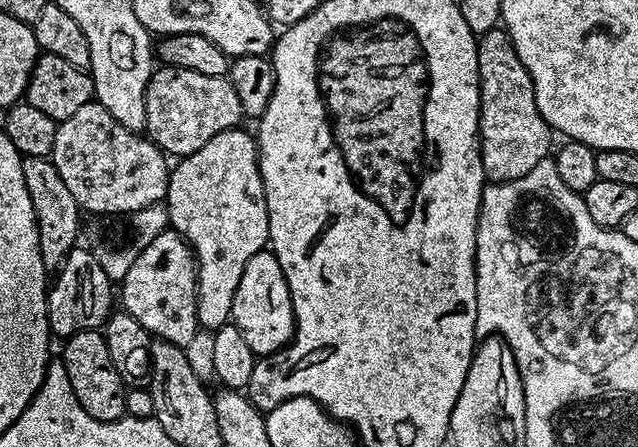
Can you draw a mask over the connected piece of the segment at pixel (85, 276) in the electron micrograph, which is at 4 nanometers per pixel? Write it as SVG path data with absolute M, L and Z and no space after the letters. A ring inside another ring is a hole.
M82 248L71 250L49 282L47 326L51 329L52 335L56 339L66 340L77 332L99 330L106 326L107 319L113 313L111 289L113 289L111 278L105 276L105 268L101 268L99 259L94 253L90 254Z

